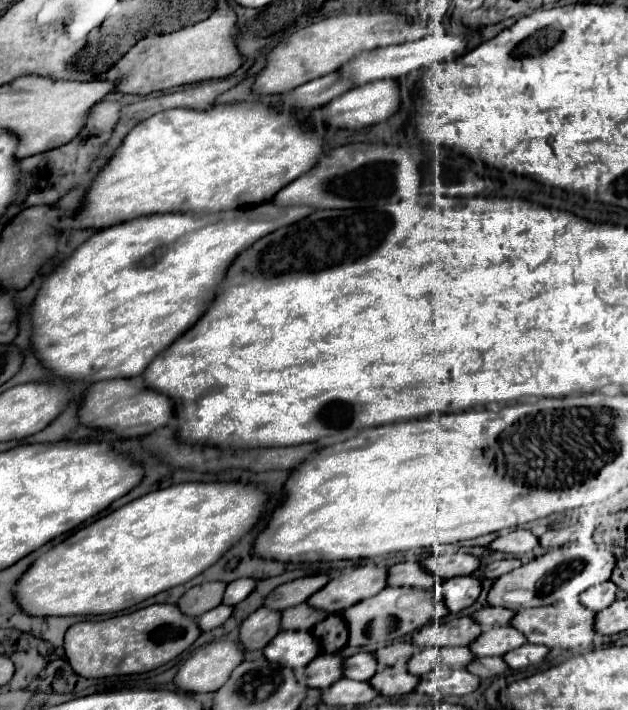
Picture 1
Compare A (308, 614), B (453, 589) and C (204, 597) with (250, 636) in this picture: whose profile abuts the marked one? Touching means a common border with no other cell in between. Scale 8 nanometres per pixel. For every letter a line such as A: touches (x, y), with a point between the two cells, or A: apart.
A: touches (280, 620)
B: apart
C: apart

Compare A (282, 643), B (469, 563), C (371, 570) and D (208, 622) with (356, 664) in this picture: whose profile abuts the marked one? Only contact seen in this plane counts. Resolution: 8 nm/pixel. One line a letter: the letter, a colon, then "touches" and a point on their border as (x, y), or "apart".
A: apart
B: apart
C: apart
D: apart

